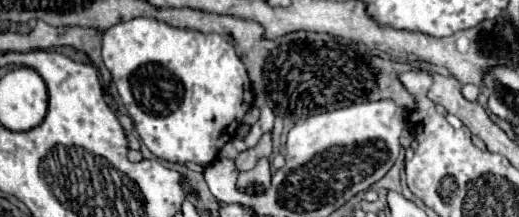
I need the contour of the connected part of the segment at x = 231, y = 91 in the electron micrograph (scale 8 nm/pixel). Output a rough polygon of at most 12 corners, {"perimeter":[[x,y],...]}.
{"perimeter":[[103,32],[141,142],[211,164],[253,104],[221,34]]}

